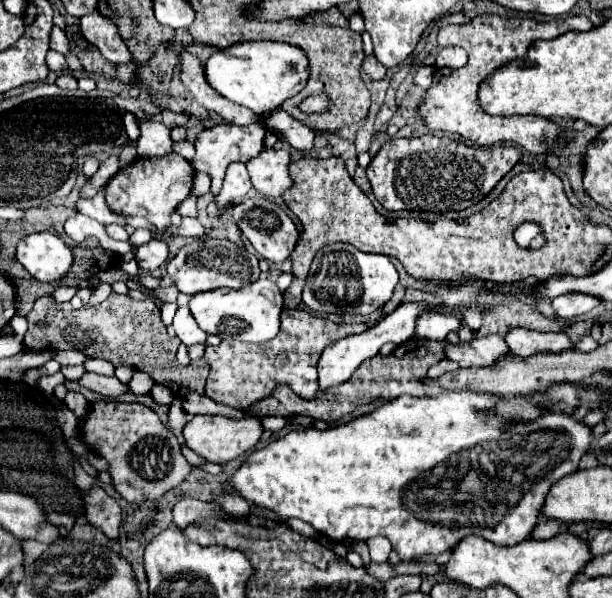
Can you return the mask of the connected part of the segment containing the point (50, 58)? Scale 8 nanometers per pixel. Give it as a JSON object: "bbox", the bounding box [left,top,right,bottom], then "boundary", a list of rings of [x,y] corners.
{"bbox":[46,49,66,72],"boundary":[[[50,49],[46,55],[46,62],[49,70],[53,72],[60,72],[60,70],[66,72],[66,70],[64,70],[64,68],[66,68],[66,60],[64,60],[62,54],[58,54],[58,52]]]}

